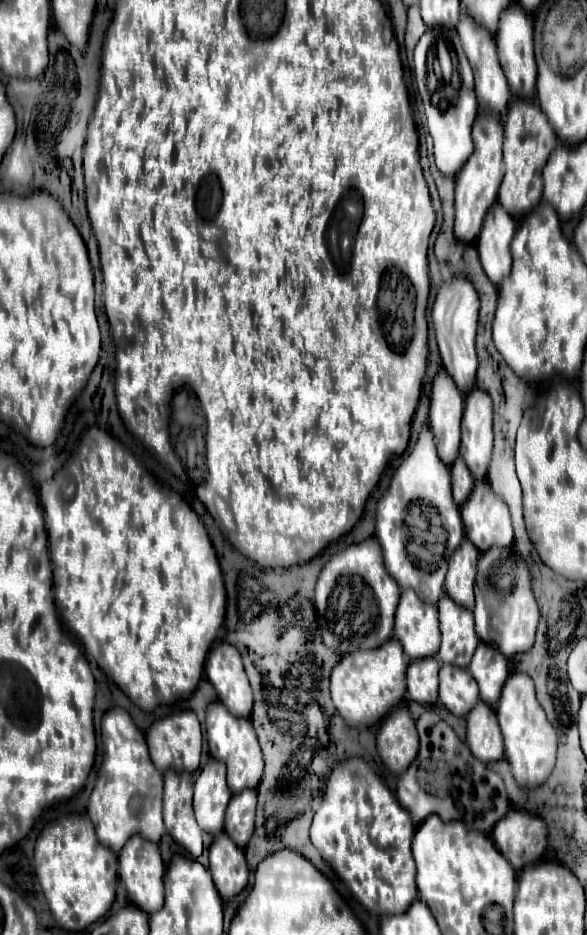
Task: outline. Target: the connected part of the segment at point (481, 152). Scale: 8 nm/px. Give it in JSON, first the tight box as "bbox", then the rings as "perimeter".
{"bbox":[454,113,502,241],"perimeter":[[[480,113],[472,129],[474,153],[456,175],[456,219],[454,235],[458,241],[476,241],[478,229],[490,207],[496,203],[498,187],[502,183],[502,123],[494,113]]]}

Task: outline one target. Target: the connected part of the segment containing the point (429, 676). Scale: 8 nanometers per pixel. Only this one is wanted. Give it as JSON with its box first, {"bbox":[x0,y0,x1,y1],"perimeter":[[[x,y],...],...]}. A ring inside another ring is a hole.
{"bbox":[408,657,440,705],"perimeter":[[[434,657],[412,661],[408,667],[408,697],[422,705],[434,705],[438,701],[438,669],[440,663]]]}

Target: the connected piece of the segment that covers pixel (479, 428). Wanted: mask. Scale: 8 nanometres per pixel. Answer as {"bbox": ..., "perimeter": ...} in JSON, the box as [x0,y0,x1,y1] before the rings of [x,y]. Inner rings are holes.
{"bbox":[460,387,492,481],"perimeter":[[[474,387],[466,395],[464,405],[460,457],[466,461],[466,467],[470,469],[476,481],[486,479],[490,453],[492,453],[492,401],[484,391]]]}

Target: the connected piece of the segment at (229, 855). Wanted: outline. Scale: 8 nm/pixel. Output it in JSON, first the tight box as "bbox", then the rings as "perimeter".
{"bbox":[210,833,248,901],"perimeter":[[[220,833],[210,847],[210,873],[224,901],[230,901],[248,885],[248,867],[244,851]]]}

